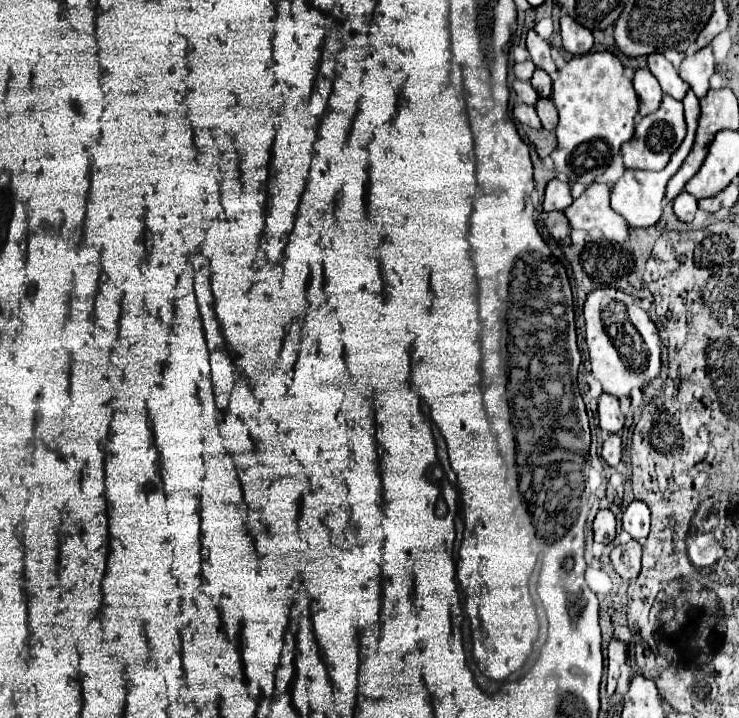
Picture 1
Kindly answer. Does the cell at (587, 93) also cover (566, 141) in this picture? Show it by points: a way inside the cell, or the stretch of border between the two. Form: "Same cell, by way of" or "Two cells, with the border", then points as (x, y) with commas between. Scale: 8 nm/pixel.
Same cell, by way of (594, 94), (588, 129), (576, 138)

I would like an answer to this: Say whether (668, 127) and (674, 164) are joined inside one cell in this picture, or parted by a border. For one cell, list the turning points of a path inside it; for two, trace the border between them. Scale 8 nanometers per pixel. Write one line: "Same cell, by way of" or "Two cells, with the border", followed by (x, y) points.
Two cells, with the border (626, 168), (651, 171), (660, 171), (665, 168), (669, 159), (676, 154), (686, 135), (686, 119), (682, 101)

